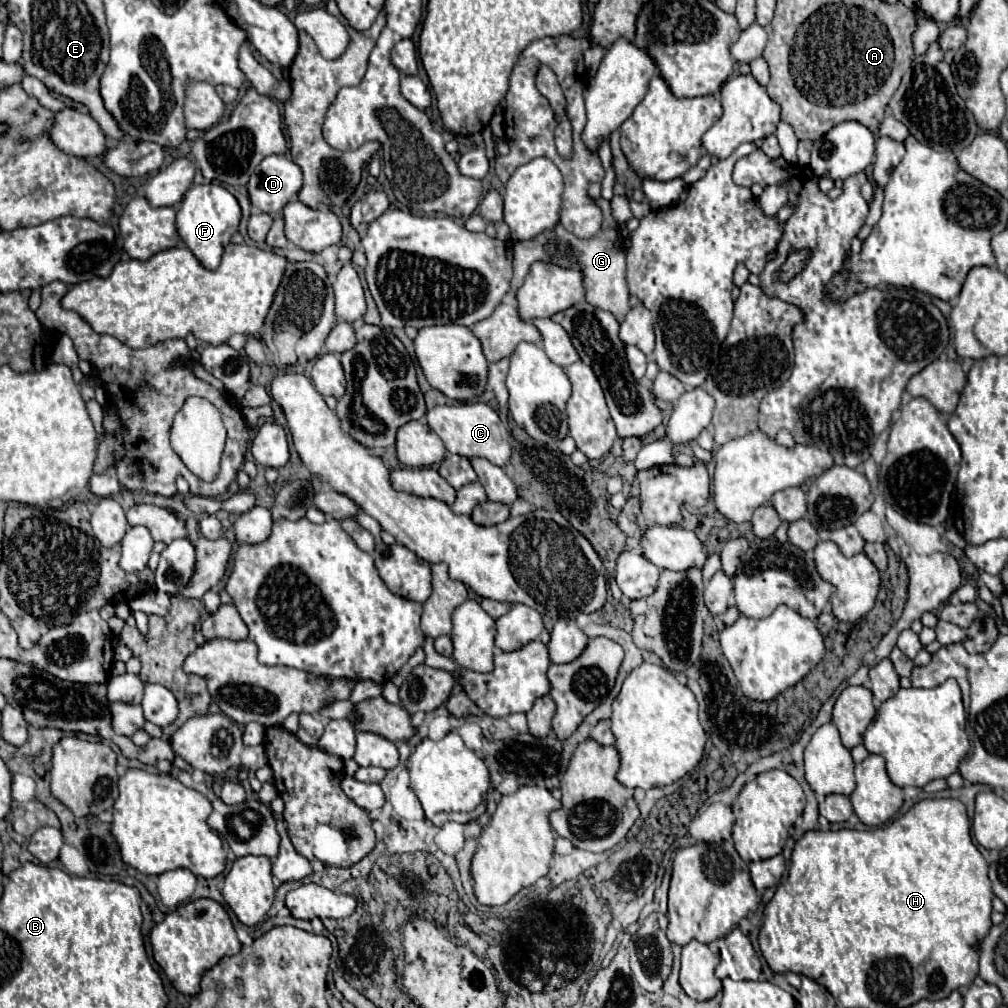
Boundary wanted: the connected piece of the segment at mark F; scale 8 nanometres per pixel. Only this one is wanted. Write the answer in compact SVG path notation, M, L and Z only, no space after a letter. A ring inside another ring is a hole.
M203 184L203 186L191 186L179 208L177 208L177 232L181 236L181 240L187 244L187 248L195 254L195 258L207 268L207 270L215 270L221 262L221 254L225 250L225 246L229 244L231 236L237 232L239 228L239 218L241 218L241 208L239 202L235 200L235 196L225 190L219 184Z

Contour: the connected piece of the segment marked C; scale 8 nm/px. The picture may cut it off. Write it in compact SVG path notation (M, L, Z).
M459 402L459 404L443 404L427 410L427 424L429 428L443 440L445 448L451 454L459 454L465 458L481 456L489 462L495 462L497 466L505 466L511 458L511 444L509 444L509 432L501 424L497 412L487 406L485 402Z

